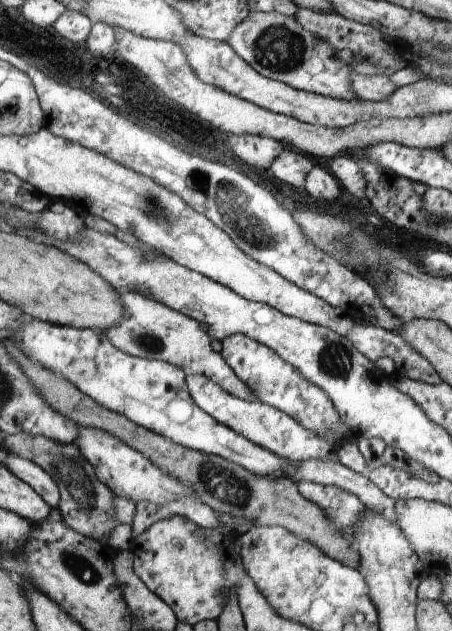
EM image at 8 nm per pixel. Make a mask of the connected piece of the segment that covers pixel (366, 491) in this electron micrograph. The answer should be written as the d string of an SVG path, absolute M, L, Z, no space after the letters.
M305 460L284 470L291 480L312 481L326 486L337 486L351 492L362 504L398 526L395 499L384 494L380 488L362 473L352 471L342 463L327 460Z

